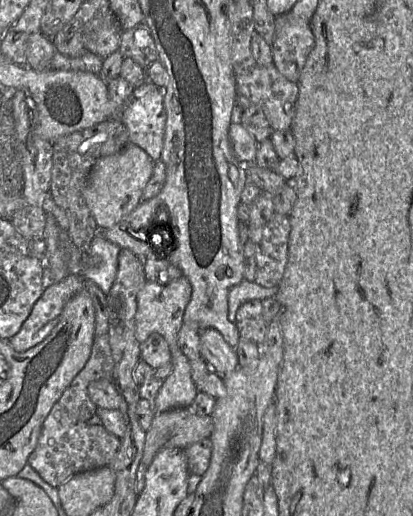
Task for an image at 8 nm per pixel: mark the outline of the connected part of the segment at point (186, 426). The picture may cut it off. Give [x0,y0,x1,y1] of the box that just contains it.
[135,408,213,496]

